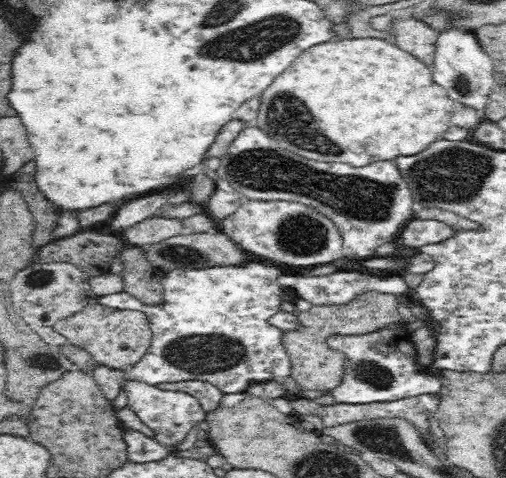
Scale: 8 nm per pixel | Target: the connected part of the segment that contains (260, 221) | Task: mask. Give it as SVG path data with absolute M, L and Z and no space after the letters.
M246 199L238 208L220 219L218 231L226 236L247 254L268 258L272 262L290 267L323 266L343 258L342 238L338 227L322 211L302 202L288 200L250 200Z

